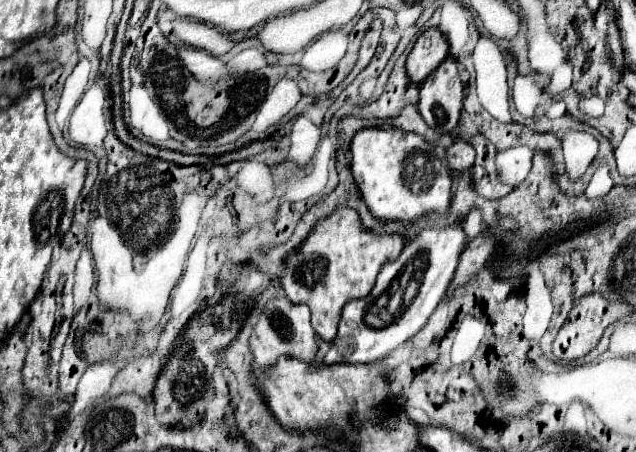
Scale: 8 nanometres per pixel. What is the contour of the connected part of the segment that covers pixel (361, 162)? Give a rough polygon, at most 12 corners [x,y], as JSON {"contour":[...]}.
{"contour":[[401,129],[353,137],[351,171],[373,217],[449,211],[453,173],[405,183],[433,147]]}

